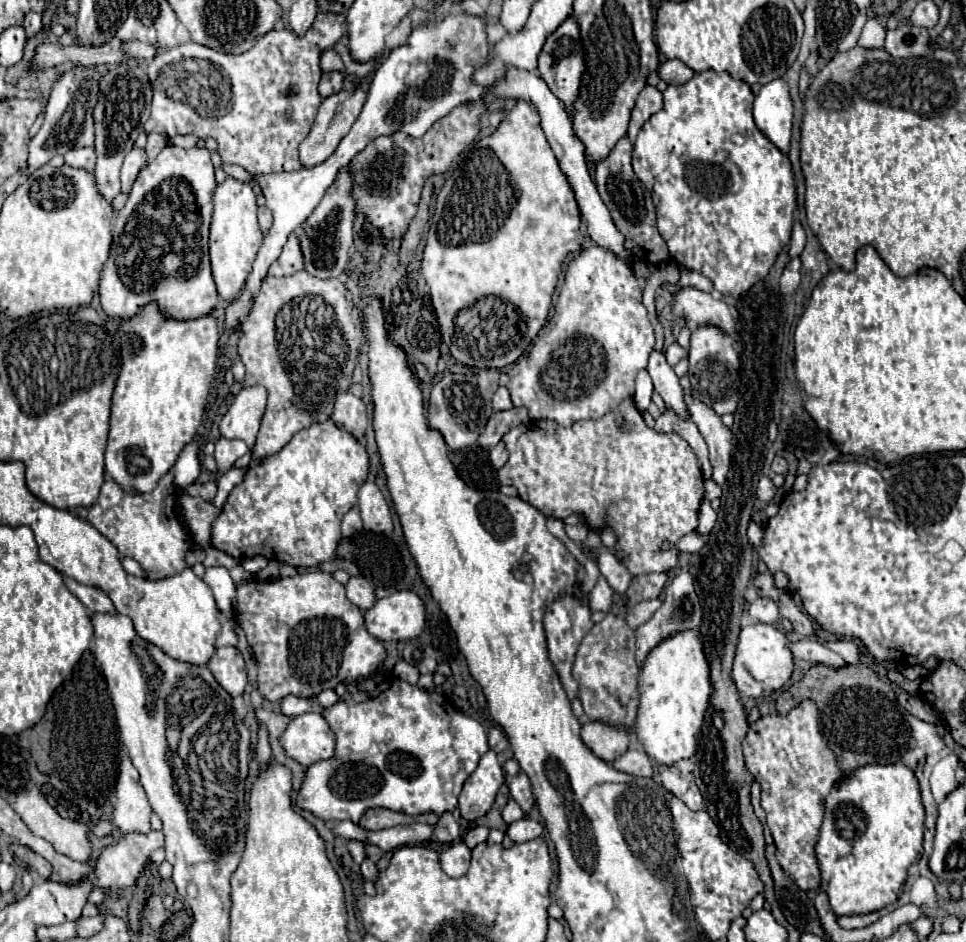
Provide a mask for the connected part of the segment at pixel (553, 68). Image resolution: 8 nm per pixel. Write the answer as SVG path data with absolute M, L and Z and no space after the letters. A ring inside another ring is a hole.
M566 18L546 40L540 56L538 56L538 72L540 78L548 84L550 92L564 104L568 112L574 112L574 102L580 92L580 84L586 72L586 50L580 38L580 26L576 18Z

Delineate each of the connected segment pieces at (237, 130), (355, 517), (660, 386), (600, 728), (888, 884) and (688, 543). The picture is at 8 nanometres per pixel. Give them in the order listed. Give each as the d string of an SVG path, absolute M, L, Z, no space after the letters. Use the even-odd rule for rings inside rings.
M320 10L314 24L304 36L298 36L288 28L270 30L264 36L256 38L256 44L242 54L224 54L198 42L188 42L164 50L152 60L148 68L154 98L150 118L144 124L146 134L156 132L168 138L174 138L178 134L194 134L202 140L214 138L218 142L218 154L222 162L242 166L248 174L278 174L300 170L302 164L298 160L298 146L310 132L310 126L322 102L322 96L318 94L318 82L322 76L320 58L324 50L332 48L344 36L348 36L346 16ZM288 88L294 88L298 94L286 96Z
M354 506L354 508L350 508L350 512L342 520L342 536L350 538L350 536L358 534L360 530L362 530L362 518L358 514L358 508Z
M652 352L650 360L648 360L648 374L654 382L656 392L662 396L662 400L666 402L668 408L674 408L674 412L678 412L678 416L688 416L686 404L682 400L682 386L678 384L678 376L674 374L672 366L666 362L662 352Z
M588 722L582 726L582 742L606 764L612 764L628 748L628 732L606 726L602 722Z
M902 764L862 766L840 780L836 790L826 796L824 806L826 812L816 844L816 856L822 872L820 888L828 894L834 914L852 916L858 912L874 912L892 904L902 890L908 866L912 862L918 862L922 856L924 806L914 772Z
M690 532L690 534L682 536L682 540L676 544L676 548L678 548L680 552L700 552L706 542L708 542L708 536L706 536L706 534Z

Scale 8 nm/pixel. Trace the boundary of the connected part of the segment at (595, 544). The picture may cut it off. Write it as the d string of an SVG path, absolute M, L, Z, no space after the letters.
M588 532L588 546L590 550L594 550L596 558L598 558L598 568L600 568L600 574L608 580L610 588L618 594L624 594L630 586L630 580L632 576L628 574L628 570L612 556L612 552L600 544L600 536L596 532Z

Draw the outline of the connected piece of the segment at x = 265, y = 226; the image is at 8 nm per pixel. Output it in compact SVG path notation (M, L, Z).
M260 206L258 208L258 222L260 222L262 232L268 234L270 226L272 226L272 212L270 212L270 208L266 208L266 206Z

